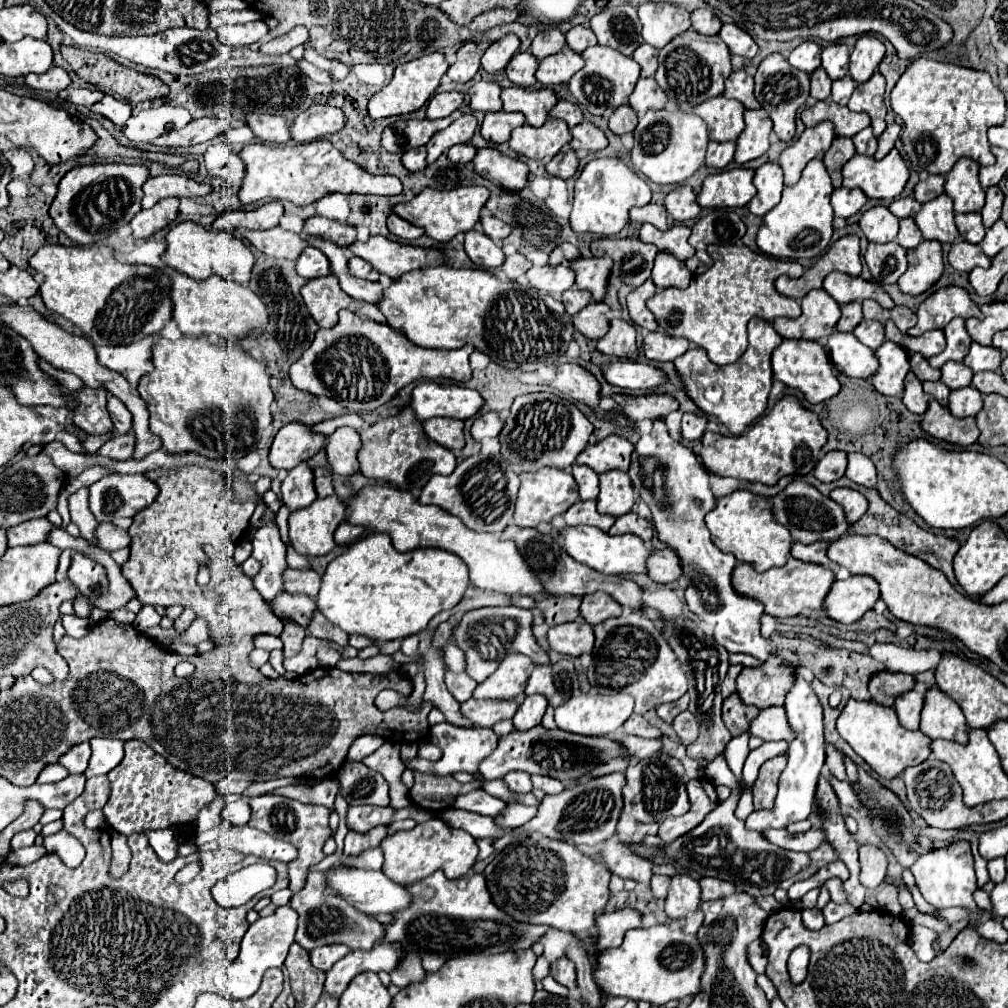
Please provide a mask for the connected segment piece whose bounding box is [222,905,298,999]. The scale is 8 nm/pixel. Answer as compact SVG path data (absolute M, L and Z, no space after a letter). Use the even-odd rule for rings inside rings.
M282 905L270 917L260 917L258 921L254 921L242 939L238 959L228 967L226 975L222 977L222 991L232 999L246 999L254 995L256 989L260 987L264 971L270 967L284 965L288 949L294 943L296 929L298 929L298 913L290 905Z

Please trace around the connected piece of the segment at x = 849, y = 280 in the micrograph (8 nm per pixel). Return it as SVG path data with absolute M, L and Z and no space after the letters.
M832 271L824 279L824 289L834 297L834 301L842 303L852 303L852 301L864 301L864 299L874 299L882 307L890 309L894 307L892 297L882 289L882 285L864 281L862 277L852 277L840 271Z

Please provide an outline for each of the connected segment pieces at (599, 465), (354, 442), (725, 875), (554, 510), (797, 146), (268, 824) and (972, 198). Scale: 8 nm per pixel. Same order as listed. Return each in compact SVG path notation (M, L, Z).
M610 435L594 445L588 445L576 459L578 465L592 467L598 475L618 469L628 471L630 467L630 455L634 451L634 445L618 435Z
M340 427L326 443L328 463L338 475L352 475L358 471L358 451L362 449L362 439L356 429Z
M732 785L732 793L726 801L718 803L714 811L710 811L700 825L696 825L686 835L674 839L670 845L664 845L658 849L658 853L652 857L646 849L646 845L640 843L628 843L628 847L644 857L650 859L654 865L666 865L676 863L680 869L692 869L700 873L702 877L718 877L724 881L734 883L744 893L758 897L758 895L772 895L782 879L794 877L802 869L810 867L810 855L808 853L796 853L788 849L780 849L778 845L770 845L770 841L762 833L746 831L744 821L734 815L738 799L740 799L740 785Z
M542 467L534 473L520 473L520 491L514 511L514 525L538 527L540 523L550 523L554 515L564 513L574 501L578 501L578 485L572 473L554 467Z
M824 121L812 129L806 129L796 143L786 147L780 155L780 167L784 169L784 183L786 185L798 183L806 163L814 157L822 159L824 153L830 149L834 137L836 137L834 125L830 125L830 121Z
M260 795L250 799L252 817L250 827L266 831L266 833L278 833L278 835L290 835L290 843L298 850L298 857L288 864L289 886L292 892L300 891L306 883L308 869L312 865L318 865L324 859L324 843L332 835L332 829L328 825L328 813L330 809L320 805L306 805L296 799L288 799L282 795Z
M962 157L946 175L946 195L952 197L956 213L980 211L984 207L984 189L978 181L980 165L970 157Z

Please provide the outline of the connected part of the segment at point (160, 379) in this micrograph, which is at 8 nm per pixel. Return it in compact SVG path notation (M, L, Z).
M158 337L152 347L154 371L142 375L140 397L150 411L150 429L162 439L168 453L198 451L210 459L240 459L258 447L262 431L272 423L274 393L264 361L254 359L240 345L220 345L216 337L188 337L168 341Z

